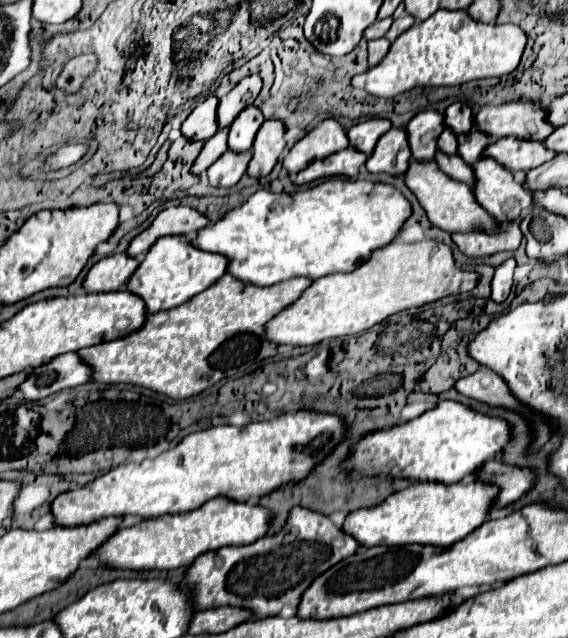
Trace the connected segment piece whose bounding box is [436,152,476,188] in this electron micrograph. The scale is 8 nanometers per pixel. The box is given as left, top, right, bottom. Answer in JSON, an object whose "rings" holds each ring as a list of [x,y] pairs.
{"rings":[[[436,152],[436,162],[438,162],[440,170],[442,170],[446,176],[450,176],[452,180],[464,182],[464,184],[468,184],[470,188],[472,188],[472,184],[476,184],[476,176],[474,176],[474,172],[472,172],[472,166],[464,164],[458,154],[446,156],[446,154],[442,154],[442,152]]]}

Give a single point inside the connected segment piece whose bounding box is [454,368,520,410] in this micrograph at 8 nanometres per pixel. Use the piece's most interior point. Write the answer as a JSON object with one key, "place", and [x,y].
{"place":[485,386]}

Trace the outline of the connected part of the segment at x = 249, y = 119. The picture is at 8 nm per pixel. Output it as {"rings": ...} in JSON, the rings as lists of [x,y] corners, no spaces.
{"rings":[[[256,106],[244,108],[236,120],[230,124],[230,134],[228,134],[228,146],[234,152],[248,152],[252,148],[252,140],[262,126],[264,118],[262,112]]]}

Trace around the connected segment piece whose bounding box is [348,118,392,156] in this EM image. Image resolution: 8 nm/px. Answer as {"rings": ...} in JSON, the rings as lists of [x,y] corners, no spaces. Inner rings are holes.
{"rings":[[[372,118],[372,120],[366,120],[366,122],[360,122],[360,124],[354,124],[350,130],[348,130],[348,140],[350,140],[350,146],[364,152],[366,156],[372,154],[372,150],[376,148],[380,136],[384,132],[388,132],[392,128],[392,124],[388,120],[378,120],[378,118]]]}

